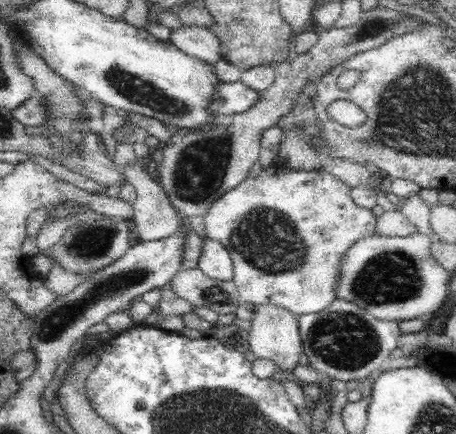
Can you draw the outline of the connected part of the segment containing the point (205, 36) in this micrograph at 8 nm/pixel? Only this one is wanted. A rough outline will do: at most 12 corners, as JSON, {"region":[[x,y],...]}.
{"region":[[183,26],[169,43],[213,66],[223,59],[220,40],[206,28]]}

